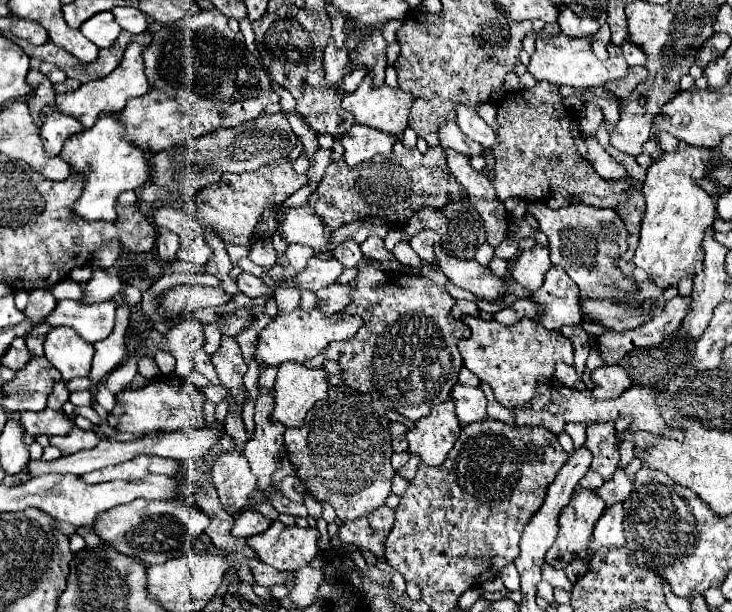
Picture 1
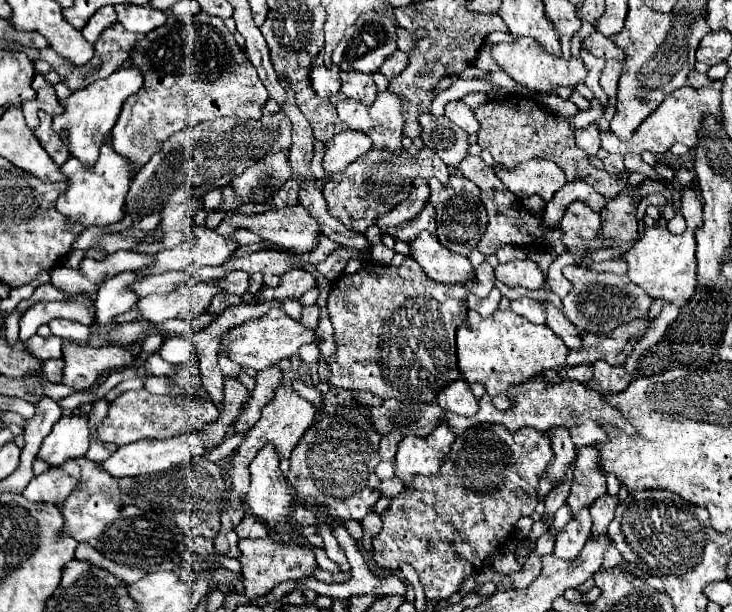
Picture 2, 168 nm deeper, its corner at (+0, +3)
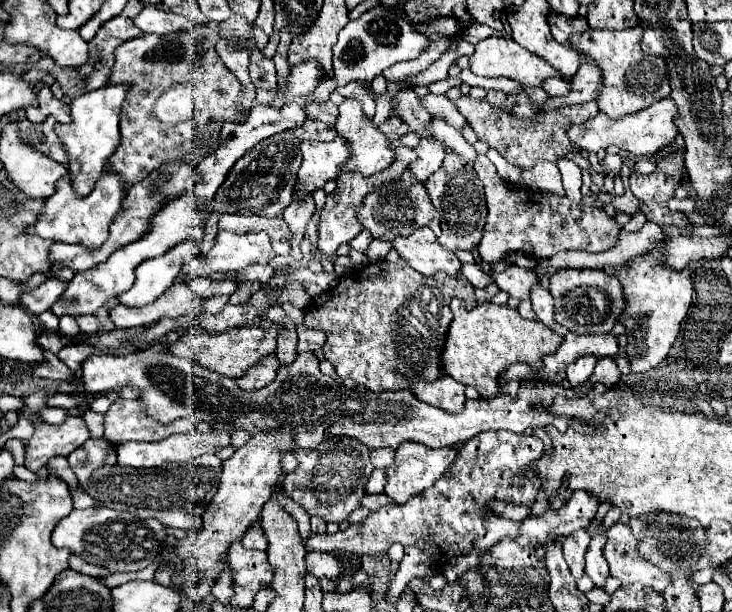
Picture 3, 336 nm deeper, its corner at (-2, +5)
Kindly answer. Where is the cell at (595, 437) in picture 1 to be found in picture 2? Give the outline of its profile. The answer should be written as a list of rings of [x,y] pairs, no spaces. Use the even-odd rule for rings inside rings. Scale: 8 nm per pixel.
[[[595,446],[579,448],[575,480],[573,480],[571,494],[567,498],[567,504],[571,506],[571,514],[575,516],[579,508],[591,506],[605,492],[607,492],[607,484],[605,484],[605,474],[601,468],[599,450],[595,450]]]

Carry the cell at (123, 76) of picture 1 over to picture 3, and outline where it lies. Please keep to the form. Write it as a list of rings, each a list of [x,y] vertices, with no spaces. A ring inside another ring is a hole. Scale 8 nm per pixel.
[[[105,86],[93,90],[91,94],[83,94],[71,104],[71,124],[55,124],[55,132],[69,156],[69,174],[73,190],[79,198],[91,194],[99,176],[107,170],[107,160],[119,146],[119,114],[121,104],[125,100],[127,86]]]

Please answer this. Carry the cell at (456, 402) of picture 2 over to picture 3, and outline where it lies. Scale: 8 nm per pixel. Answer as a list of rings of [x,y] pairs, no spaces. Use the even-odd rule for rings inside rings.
[[[439,376],[433,382],[409,380],[409,390],[417,400],[437,406],[445,412],[463,410],[463,404],[465,404],[465,392],[463,392],[465,386],[449,376]]]

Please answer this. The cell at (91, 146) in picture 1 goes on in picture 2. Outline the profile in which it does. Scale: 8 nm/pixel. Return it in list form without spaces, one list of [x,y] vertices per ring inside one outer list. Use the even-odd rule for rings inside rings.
[[[109,140],[101,146],[99,158],[91,168],[79,164],[75,156],[69,156],[67,162],[61,166],[61,172],[67,176],[69,188],[63,196],[59,196],[57,210],[71,222],[83,222],[85,226],[107,226],[123,218],[125,196],[131,184],[131,162],[125,156],[119,156]]]

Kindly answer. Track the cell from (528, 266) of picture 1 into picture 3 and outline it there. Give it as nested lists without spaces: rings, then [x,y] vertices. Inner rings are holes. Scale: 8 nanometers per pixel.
[[[509,266],[505,272],[491,272],[489,274],[499,290],[507,292],[511,298],[517,300],[529,300],[529,290],[533,284],[537,284],[537,276],[533,270]]]

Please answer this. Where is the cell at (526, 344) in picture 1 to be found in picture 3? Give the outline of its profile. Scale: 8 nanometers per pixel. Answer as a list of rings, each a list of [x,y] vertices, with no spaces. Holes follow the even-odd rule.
[[[453,298],[451,312],[453,320],[449,324],[445,346],[441,352],[441,370],[457,382],[473,386],[481,398],[493,398],[499,392],[497,374],[501,374],[505,366],[513,362],[539,366],[541,358],[553,354],[561,344],[561,334],[549,330],[547,326],[541,326],[541,322],[537,320],[523,318],[517,310],[511,310],[509,306],[483,302],[467,312],[463,300]]]

